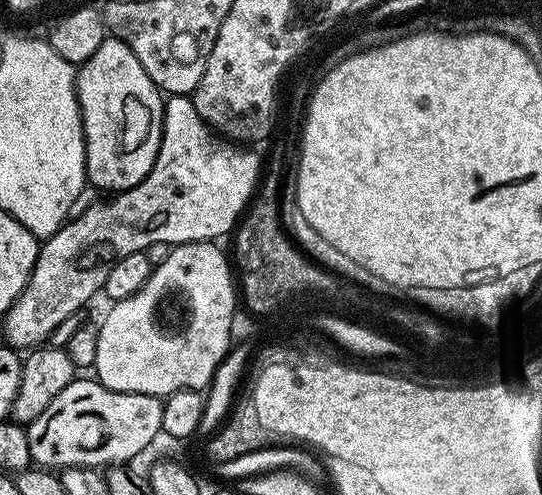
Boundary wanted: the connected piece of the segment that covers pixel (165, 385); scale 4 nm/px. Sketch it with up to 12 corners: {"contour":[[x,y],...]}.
{"contour":[[176,245],[98,323],[94,377],[206,391],[233,343],[233,266]]}

